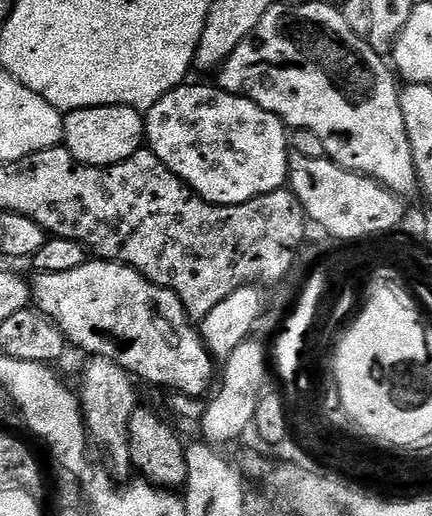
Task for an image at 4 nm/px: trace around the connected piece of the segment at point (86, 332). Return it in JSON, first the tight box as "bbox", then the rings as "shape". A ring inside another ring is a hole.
{"bbox":[31,257,215,397],"shape":[[[97,257],[67,273],[34,274],[31,299],[36,310],[44,313],[72,346],[74,343],[79,350],[86,351],[86,356],[101,355],[104,359],[115,361],[138,380],[146,379],[157,387],[170,387],[170,392],[194,397],[204,396],[209,382],[212,379],[214,382],[215,360],[205,348],[200,330],[186,315],[180,297],[168,287],[157,287],[134,267]]]}

